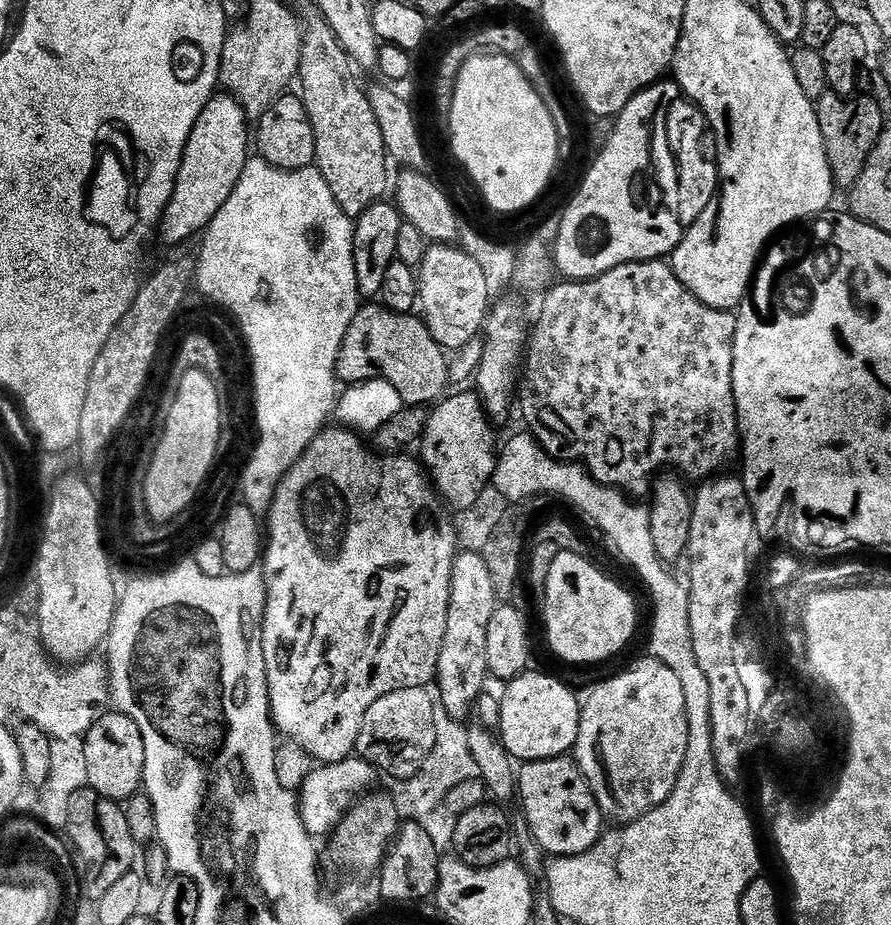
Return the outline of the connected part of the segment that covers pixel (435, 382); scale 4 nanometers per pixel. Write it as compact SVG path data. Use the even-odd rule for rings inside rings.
M368 302L350 322L350 330L346 330L336 374L348 386L364 380L386 380L398 390L405 405L428 406L439 401L445 395L444 387L449 387L448 362L445 349L431 336L419 315L395 312L383 303Z

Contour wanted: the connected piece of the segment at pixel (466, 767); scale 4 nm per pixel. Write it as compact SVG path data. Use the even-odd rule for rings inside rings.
M439 702L434 710L434 727L436 728L434 748L426 758L421 771L406 781L395 779L389 781L387 791L392 801L392 808L399 819L408 819L424 828L438 832L442 826L441 820L436 818L430 823L428 815L434 813L436 808L443 807L447 794L455 784L477 778L479 773L477 763L469 750L467 727L461 721L454 719Z

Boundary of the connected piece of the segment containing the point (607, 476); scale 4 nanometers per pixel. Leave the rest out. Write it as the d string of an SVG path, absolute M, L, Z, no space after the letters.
M667 259L635 260L629 264L614 266L614 270L601 276L595 276L593 280L556 282L543 293L543 296L544 301L540 304L540 313L537 316L535 313L534 323L530 328L526 363L522 368L522 392L524 388L524 404L528 407L529 414L542 427L548 428L549 434L552 435L552 441L546 444L547 451L551 455L557 458L569 456L569 458L564 458L572 462L582 462L583 467L599 483L621 489L633 497L642 498L638 496L647 497L649 495L650 485L653 483L654 477L661 470L664 470L659 470L659 468L664 468L667 464L676 464L677 469L675 468L675 471L683 474L689 481L703 482L715 477L723 469L720 467L735 452L737 455L741 451L740 423L736 420L736 403L732 389L735 315L723 308L706 306L706 302L697 298L678 279L676 271L673 270Z

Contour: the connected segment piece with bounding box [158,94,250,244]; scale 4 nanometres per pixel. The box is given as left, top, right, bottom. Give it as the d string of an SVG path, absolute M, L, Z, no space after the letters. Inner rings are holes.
M217 94L206 102L202 114L198 114L198 122L190 130L190 138L186 142L186 150L182 158L182 166L178 170L178 178L174 186L174 194L166 206L164 216L160 220L159 235L164 235L168 244L184 244L191 236L199 237L208 224L226 206L226 198L234 194L234 186L238 186L238 178L242 178L242 170L250 159L250 117L244 113L240 101L231 94Z

